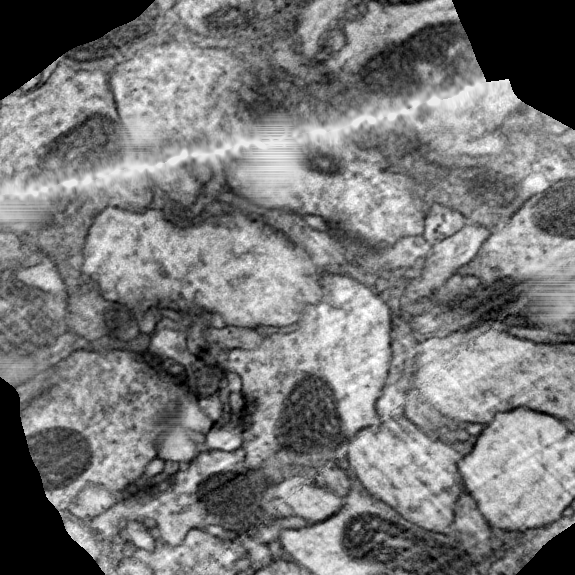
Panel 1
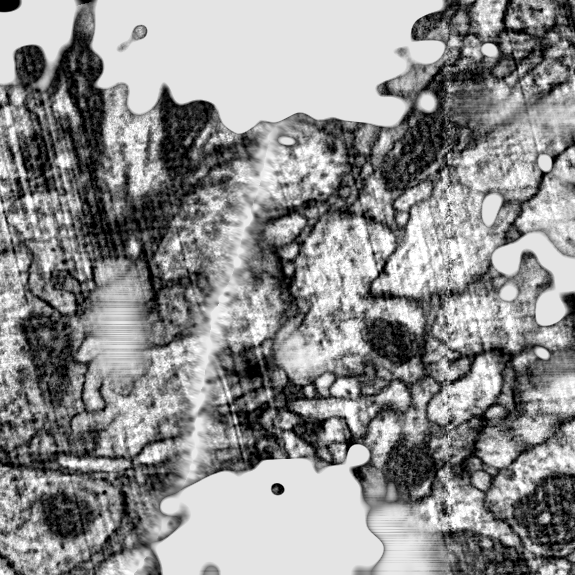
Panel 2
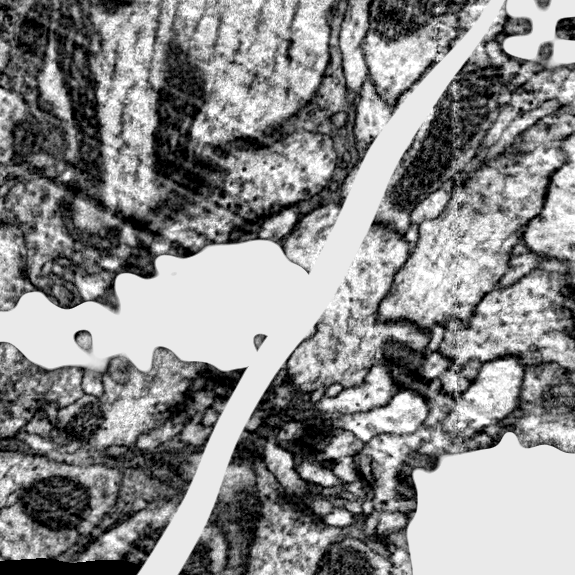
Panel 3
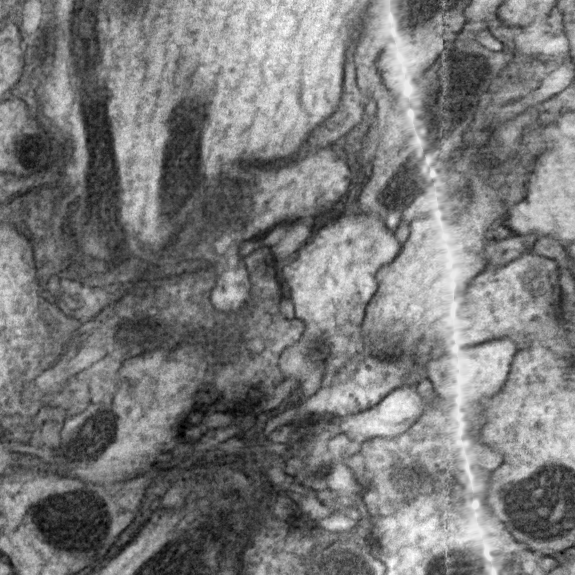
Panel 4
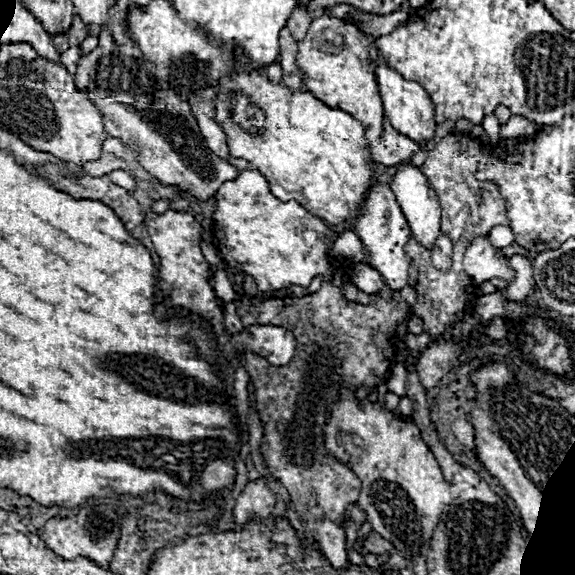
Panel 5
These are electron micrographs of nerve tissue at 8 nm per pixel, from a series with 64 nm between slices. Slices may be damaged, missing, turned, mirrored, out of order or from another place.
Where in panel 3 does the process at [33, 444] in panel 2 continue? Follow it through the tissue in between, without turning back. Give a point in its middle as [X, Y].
[40, 425]

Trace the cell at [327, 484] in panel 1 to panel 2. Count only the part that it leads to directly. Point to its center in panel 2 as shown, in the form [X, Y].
[447, 370]

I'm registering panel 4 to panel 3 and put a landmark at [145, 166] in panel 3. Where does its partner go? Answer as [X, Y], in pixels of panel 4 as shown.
[155, 180]

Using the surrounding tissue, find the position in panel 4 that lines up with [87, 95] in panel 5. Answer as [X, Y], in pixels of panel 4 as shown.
[442, 49]

